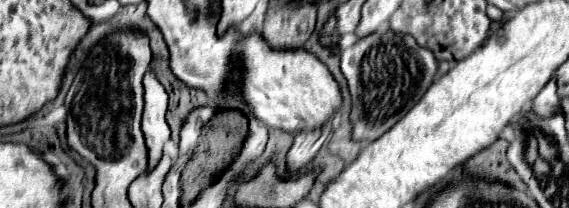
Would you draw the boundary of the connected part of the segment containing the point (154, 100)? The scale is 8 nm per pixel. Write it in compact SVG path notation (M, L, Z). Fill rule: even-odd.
M152 71L144 75L144 115L142 115L142 131L148 147L148 169L156 167L162 155L164 143L170 139L170 127L166 123L166 107L168 93L162 83L156 79Z

